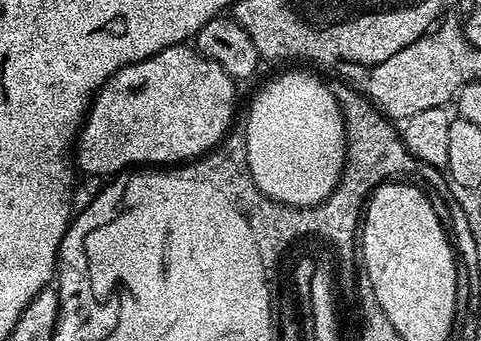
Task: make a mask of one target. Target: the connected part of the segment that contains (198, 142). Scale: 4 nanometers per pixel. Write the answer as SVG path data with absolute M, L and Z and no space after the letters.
M189 44L173 45L140 63L132 63L120 71L116 71L105 83L94 97L93 103L86 115L86 120L82 122L82 128L76 138L76 165L79 170L91 173L94 177L102 177L105 173L118 173L121 169L126 169L129 165L138 165L134 167L170 167L175 163L185 163L191 159L197 159L204 153L209 153L214 146L222 142L223 137L231 132L230 120L234 117L234 88L236 82L234 78L229 77L220 67L220 63L212 63L197 48Z

